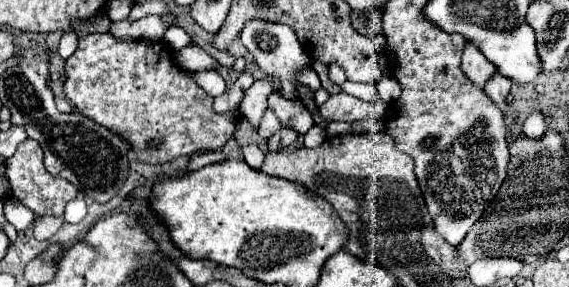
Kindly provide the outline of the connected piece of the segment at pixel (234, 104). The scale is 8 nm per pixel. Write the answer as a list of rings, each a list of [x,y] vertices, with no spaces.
[[[249,71],[241,73],[240,77],[236,79],[236,83],[230,89],[226,89],[224,95],[220,95],[220,97],[214,99],[214,105],[212,105],[214,111],[218,115],[232,115],[234,117],[234,123],[238,127],[240,121],[242,121],[242,115],[238,115],[240,113],[240,101],[244,97],[244,91],[252,85],[252,81],[254,80],[254,77],[252,77]]]

